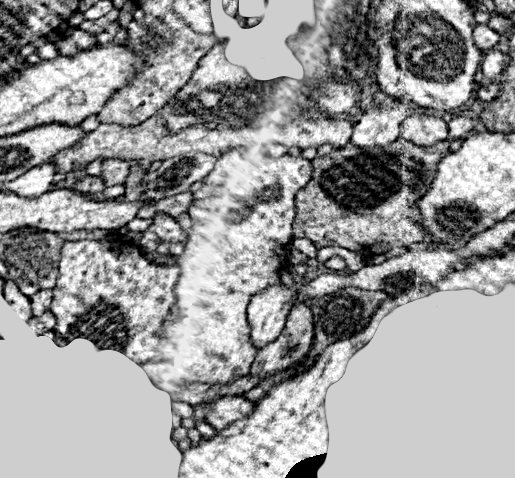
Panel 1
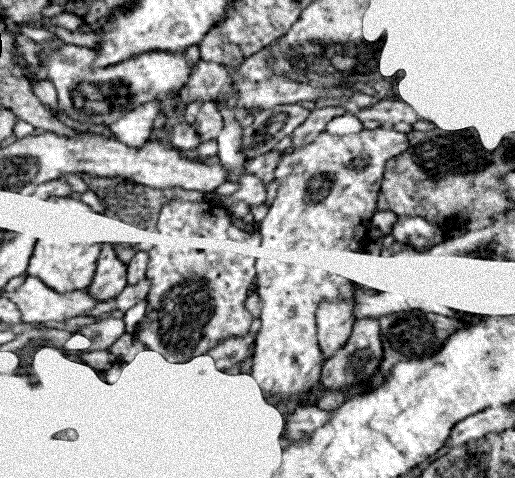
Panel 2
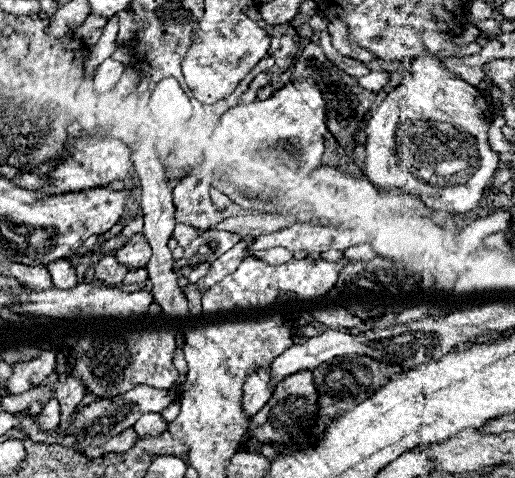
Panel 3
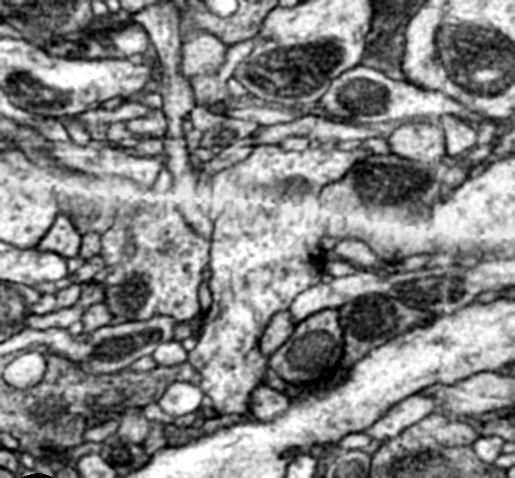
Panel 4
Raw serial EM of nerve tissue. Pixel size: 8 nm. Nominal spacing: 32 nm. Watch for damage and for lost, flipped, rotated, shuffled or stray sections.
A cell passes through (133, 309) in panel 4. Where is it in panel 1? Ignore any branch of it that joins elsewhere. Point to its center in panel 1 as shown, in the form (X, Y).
(108, 304)

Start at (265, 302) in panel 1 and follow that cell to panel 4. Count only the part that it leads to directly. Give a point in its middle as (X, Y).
(281, 328)

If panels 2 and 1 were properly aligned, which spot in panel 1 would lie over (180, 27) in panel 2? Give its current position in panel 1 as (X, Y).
(76, 97)

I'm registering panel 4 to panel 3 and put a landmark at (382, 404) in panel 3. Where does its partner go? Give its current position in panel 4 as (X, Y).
(402, 345)

